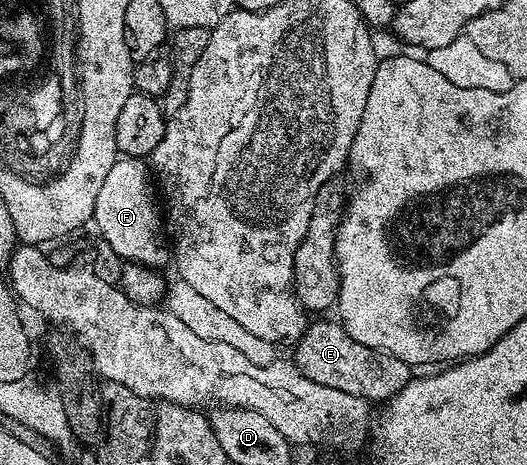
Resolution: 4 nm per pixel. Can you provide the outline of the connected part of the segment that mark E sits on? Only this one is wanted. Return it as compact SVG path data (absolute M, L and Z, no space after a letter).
M335 320L332 322L312 321L307 331L300 336L299 341L294 343L293 350L295 350L295 355L293 355L295 367L309 380L317 384L325 384L325 388L337 388L341 392L349 392L349 396L366 398L372 404L386 403L387 399L401 392L401 388L405 388L405 384L413 377L412 367L407 366L405 360L397 360L397 356L384 350L374 350L365 348L365 344L357 344L357 340L353 340L353 336L349 336L349 332L345 332L345 328Z

